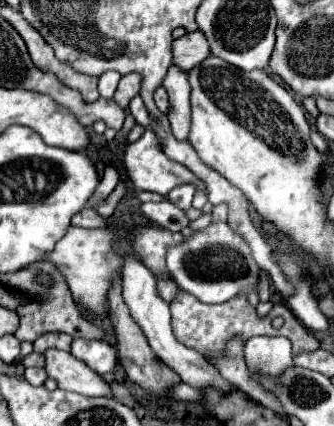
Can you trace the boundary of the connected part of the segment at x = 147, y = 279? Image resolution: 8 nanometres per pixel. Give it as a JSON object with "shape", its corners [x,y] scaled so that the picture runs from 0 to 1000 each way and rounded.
{"shape":[[[374,596],[374,624],[368,624],[368,704],[386,718],[386,728],[398,737],[398,751],[428,770],[428,784],[440,789],[452,822],[512,869],[524,869],[554,901],[566,901],[578,911],[596,911],[596,915],[644,911],[644,915],[662,915],[662,925],[686,925],[686,920],[710,915],[662,878],[650,878],[650,864],[632,850],[620,850],[602,831],[590,831],[590,822],[560,817],[542,803],[530,803],[530,793],[512,779],[506,714],[494,704],[482,704],[482,695],[470,685],[470,657],[464,657],[464,648],[422,615],[410,615],[410,606],[398,606],[392,596]]]}

